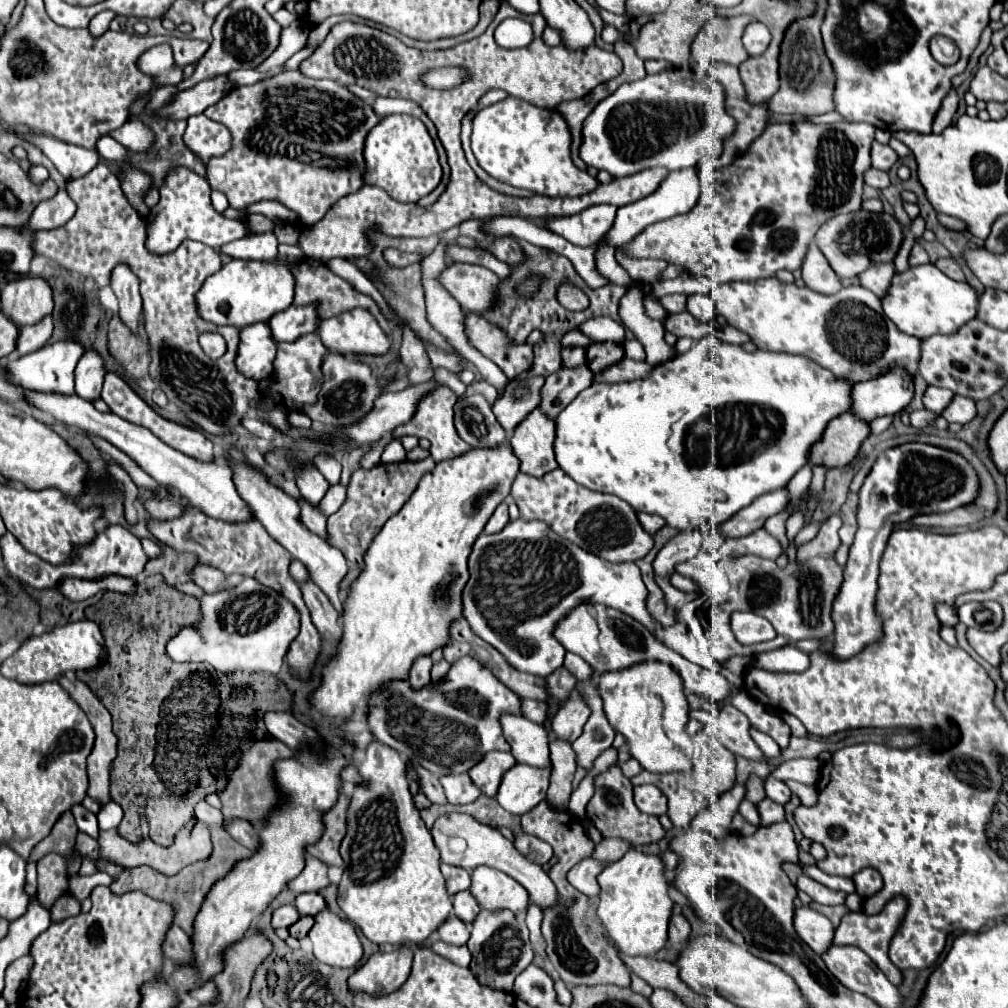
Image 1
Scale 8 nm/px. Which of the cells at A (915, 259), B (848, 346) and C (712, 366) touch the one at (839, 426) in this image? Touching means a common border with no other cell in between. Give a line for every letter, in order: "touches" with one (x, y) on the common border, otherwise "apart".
A: apart
B: apart
C: touches (823, 432)

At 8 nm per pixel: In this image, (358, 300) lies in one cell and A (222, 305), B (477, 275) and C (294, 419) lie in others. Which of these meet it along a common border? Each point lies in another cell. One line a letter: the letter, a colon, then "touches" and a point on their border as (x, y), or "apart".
A: touches (295, 280)
B: apart
C: apart

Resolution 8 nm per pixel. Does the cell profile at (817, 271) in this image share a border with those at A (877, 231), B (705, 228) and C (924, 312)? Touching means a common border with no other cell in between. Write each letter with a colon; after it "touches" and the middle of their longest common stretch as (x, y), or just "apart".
A: touches (828, 261)
B: touches (805, 254)
C: apart

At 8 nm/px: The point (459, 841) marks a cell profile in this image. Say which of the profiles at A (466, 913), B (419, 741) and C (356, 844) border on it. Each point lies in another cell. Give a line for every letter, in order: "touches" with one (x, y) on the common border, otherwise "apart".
A: apart
B: apart
C: touches (436, 847)

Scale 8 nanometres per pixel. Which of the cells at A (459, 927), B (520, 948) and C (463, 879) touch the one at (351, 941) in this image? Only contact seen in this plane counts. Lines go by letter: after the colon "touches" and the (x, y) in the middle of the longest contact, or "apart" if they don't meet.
A: apart
B: apart
C: apart

